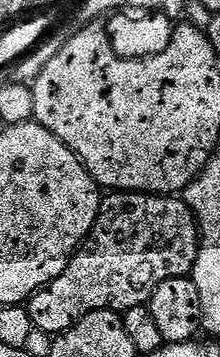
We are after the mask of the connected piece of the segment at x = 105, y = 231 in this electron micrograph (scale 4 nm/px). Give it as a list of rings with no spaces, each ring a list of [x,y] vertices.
[[[139,191],[109,193],[101,200],[95,225],[84,243],[70,259],[67,269],[48,287],[28,300],[29,316],[34,328],[51,336],[59,336],[75,326],[87,313],[115,311],[124,313],[143,307],[168,279],[192,276],[199,250],[197,217],[184,198],[167,195],[146,195]]]

